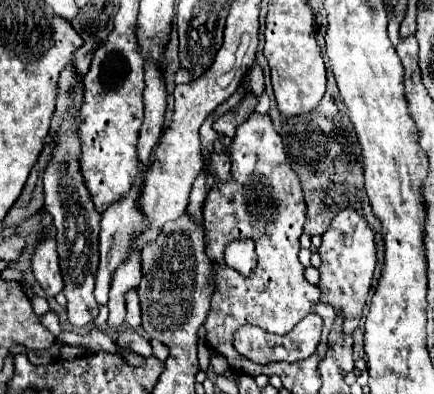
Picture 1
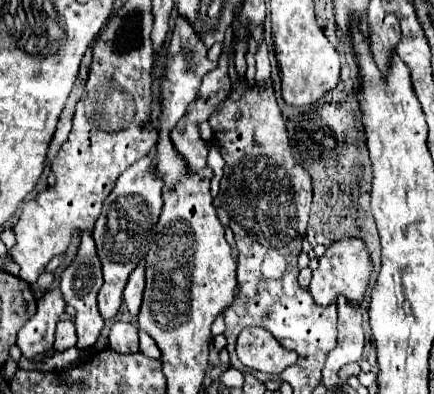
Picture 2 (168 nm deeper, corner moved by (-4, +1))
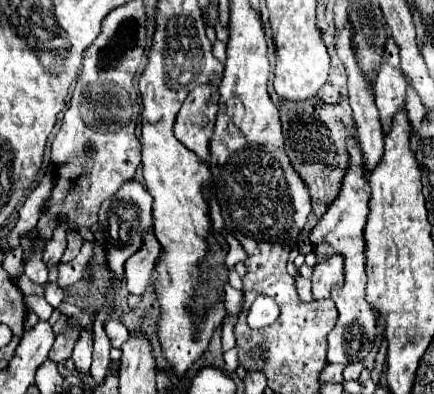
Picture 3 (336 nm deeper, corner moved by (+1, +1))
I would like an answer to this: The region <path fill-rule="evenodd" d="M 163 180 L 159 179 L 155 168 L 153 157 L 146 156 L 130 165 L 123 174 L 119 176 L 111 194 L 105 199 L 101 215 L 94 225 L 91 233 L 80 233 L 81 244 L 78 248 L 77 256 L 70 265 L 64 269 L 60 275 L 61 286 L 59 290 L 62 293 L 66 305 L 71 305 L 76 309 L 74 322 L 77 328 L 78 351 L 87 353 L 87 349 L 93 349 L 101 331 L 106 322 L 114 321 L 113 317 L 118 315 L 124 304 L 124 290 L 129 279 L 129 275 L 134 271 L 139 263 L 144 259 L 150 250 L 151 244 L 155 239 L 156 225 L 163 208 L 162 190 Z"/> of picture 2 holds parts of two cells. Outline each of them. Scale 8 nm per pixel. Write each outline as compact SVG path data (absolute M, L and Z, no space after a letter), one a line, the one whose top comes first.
M146 156L130 165L119 176L105 199L101 215L91 232L101 262L103 285L98 291L99 314L106 322L114 321L124 304L124 290L129 275L144 259L155 239L156 225L163 208L163 180L159 179L153 157Z
M80 233L81 244L78 248L77 256L70 265L64 269L63 274L60 275L61 286L59 290L62 293L63 300L66 305L71 305L76 309L74 322L77 328L77 344L78 351L87 353L87 349L93 349L99 336L102 336L101 331L103 326L106 325L106 321L102 315L99 314L98 308L98 291L101 290L104 279L101 270L101 262L97 258L97 250L95 248L95 242L91 233Z

